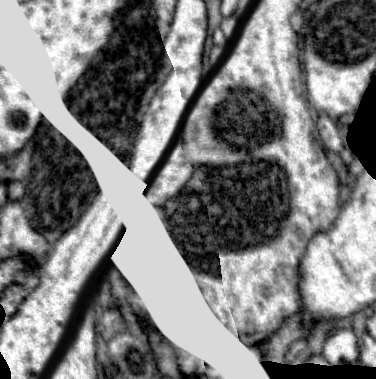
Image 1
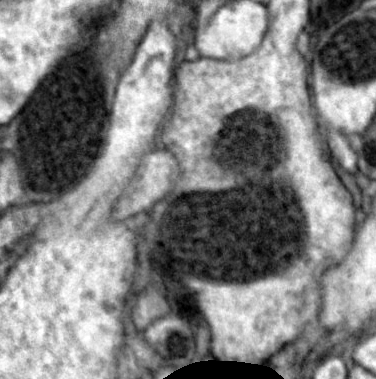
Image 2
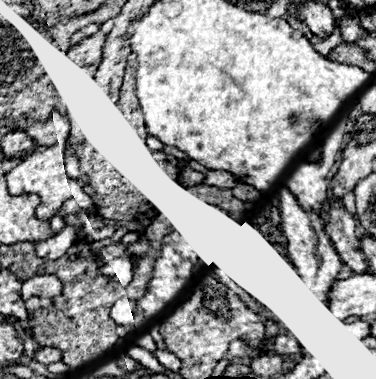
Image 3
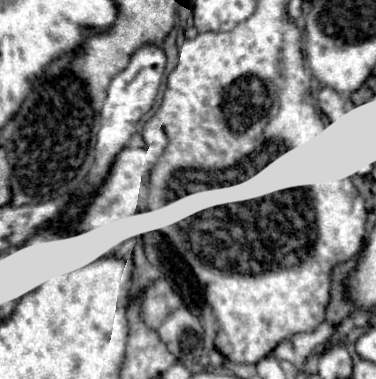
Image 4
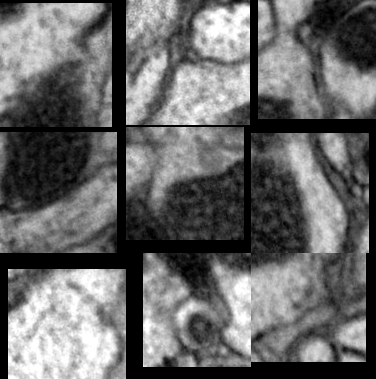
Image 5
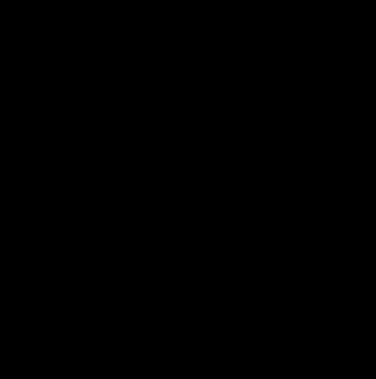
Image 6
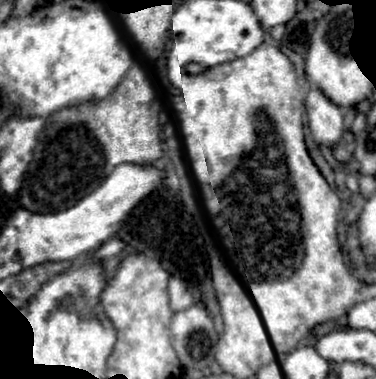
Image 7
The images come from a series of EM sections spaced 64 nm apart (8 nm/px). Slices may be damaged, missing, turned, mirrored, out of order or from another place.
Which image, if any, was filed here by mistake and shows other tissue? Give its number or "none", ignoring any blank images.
3

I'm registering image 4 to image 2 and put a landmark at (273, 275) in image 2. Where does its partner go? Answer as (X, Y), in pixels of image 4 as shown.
(280, 268)

